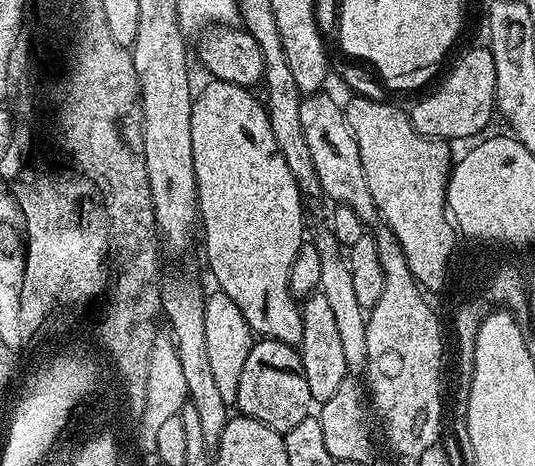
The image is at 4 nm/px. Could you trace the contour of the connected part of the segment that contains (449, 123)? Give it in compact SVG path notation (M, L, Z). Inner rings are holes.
M489 47L470 49L451 67L442 86L409 110L410 121L414 130L424 137L455 143L461 137L476 136L489 123L490 116L495 116L495 95L496 63L492 59L492 51Z

